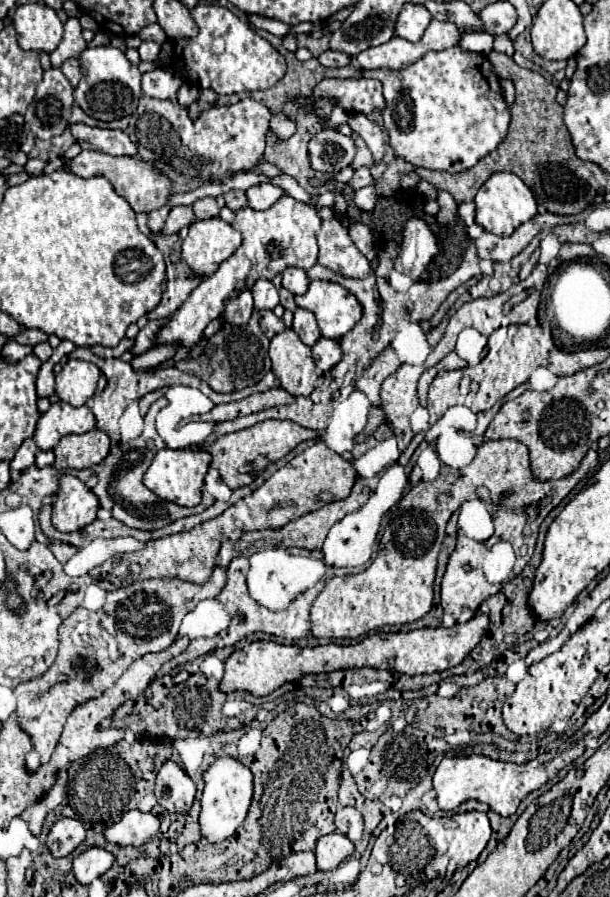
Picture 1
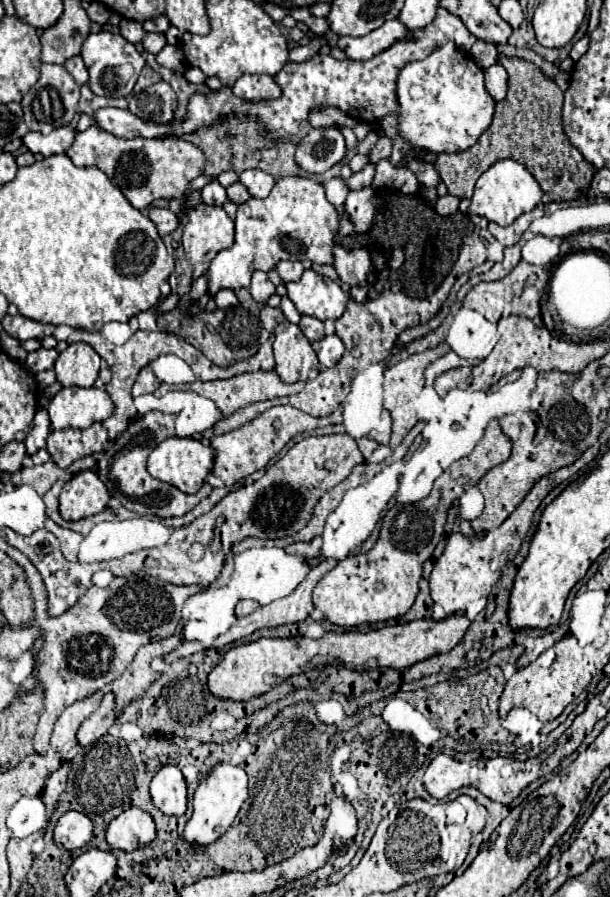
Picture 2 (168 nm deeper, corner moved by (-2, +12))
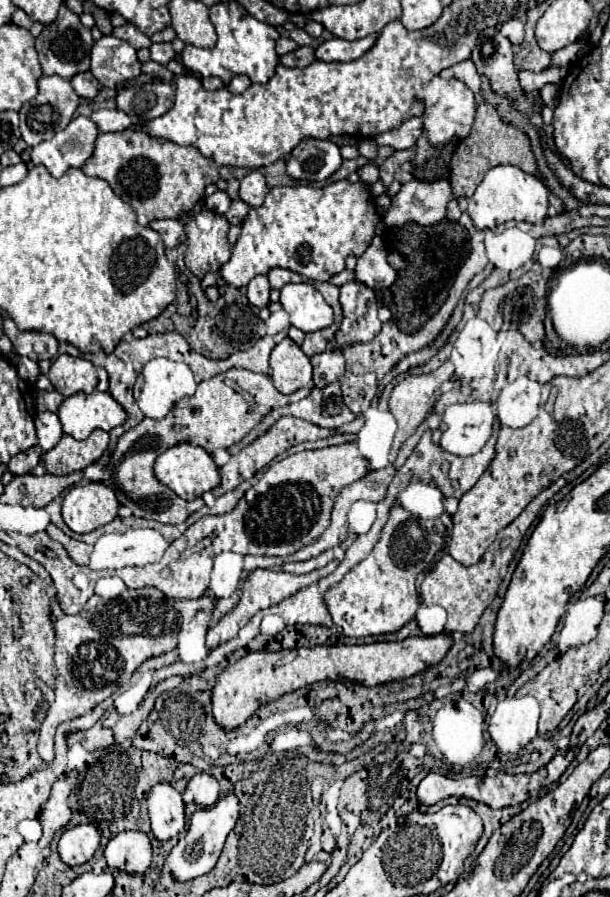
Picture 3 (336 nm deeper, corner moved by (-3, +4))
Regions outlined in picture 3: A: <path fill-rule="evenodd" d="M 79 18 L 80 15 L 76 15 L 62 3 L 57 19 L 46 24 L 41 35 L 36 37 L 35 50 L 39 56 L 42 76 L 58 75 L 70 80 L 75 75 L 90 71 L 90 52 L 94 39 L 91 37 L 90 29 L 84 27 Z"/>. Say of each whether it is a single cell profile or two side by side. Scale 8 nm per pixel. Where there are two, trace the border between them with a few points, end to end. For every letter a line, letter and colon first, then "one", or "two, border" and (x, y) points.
A: one

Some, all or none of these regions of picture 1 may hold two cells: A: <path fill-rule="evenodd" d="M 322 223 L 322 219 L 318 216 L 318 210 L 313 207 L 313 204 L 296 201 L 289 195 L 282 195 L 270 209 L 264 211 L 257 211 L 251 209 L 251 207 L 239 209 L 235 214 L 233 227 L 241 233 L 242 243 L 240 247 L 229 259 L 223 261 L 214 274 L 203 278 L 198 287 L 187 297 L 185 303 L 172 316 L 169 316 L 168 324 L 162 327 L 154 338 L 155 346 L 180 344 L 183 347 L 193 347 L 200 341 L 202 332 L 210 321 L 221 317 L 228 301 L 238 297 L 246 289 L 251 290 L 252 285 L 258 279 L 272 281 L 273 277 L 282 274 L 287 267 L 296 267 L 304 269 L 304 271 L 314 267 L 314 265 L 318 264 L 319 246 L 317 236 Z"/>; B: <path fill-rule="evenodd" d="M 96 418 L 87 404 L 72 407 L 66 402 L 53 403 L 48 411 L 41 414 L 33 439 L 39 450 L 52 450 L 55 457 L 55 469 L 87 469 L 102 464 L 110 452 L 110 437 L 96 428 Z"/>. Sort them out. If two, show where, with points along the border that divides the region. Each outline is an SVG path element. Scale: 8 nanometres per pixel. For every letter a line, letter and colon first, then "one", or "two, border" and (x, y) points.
A: one
B: two, border (95, 428), (80, 434), (66, 434), (50, 449)

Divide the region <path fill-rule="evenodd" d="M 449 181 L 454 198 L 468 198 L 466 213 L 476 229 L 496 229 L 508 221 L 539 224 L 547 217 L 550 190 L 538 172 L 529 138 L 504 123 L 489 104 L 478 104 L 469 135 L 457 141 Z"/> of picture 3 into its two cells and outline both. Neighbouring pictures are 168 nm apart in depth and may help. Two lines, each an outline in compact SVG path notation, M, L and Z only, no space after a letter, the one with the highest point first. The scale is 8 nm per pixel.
M479 103L471 131L466 138L457 141L456 151L450 162L449 181L454 198L473 196L485 173L497 165L515 165L515 167L541 178L535 157L530 149L529 138L513 125L504 123L491 105Z
M497 165L485 173L473 196L468 198L466 213L476 229L496 229L508 221L543 223L548 214L550 190L541 178L527 173L515 165Z

